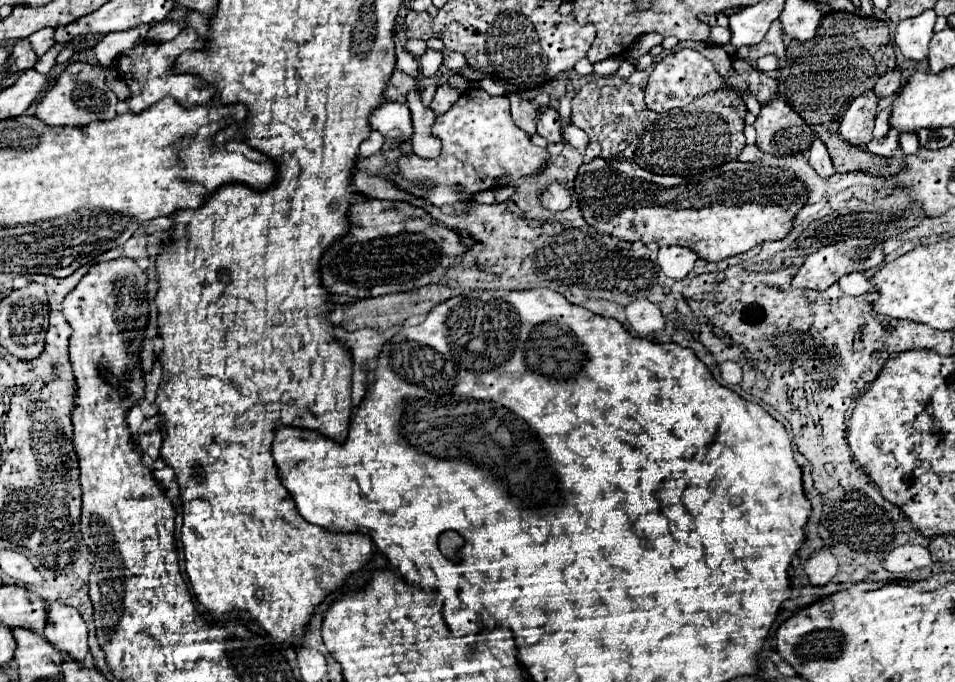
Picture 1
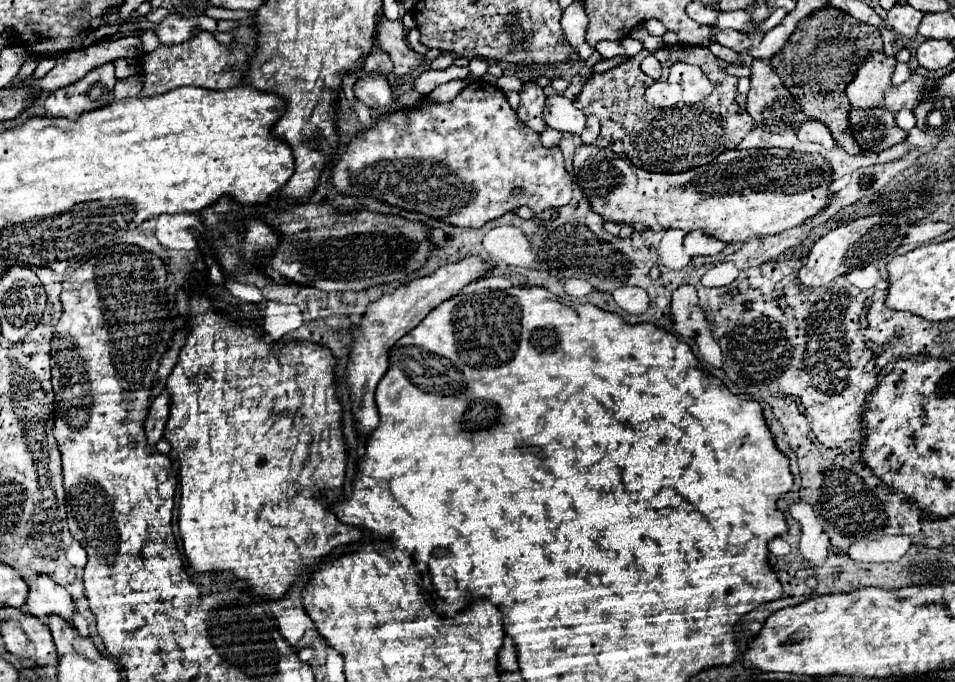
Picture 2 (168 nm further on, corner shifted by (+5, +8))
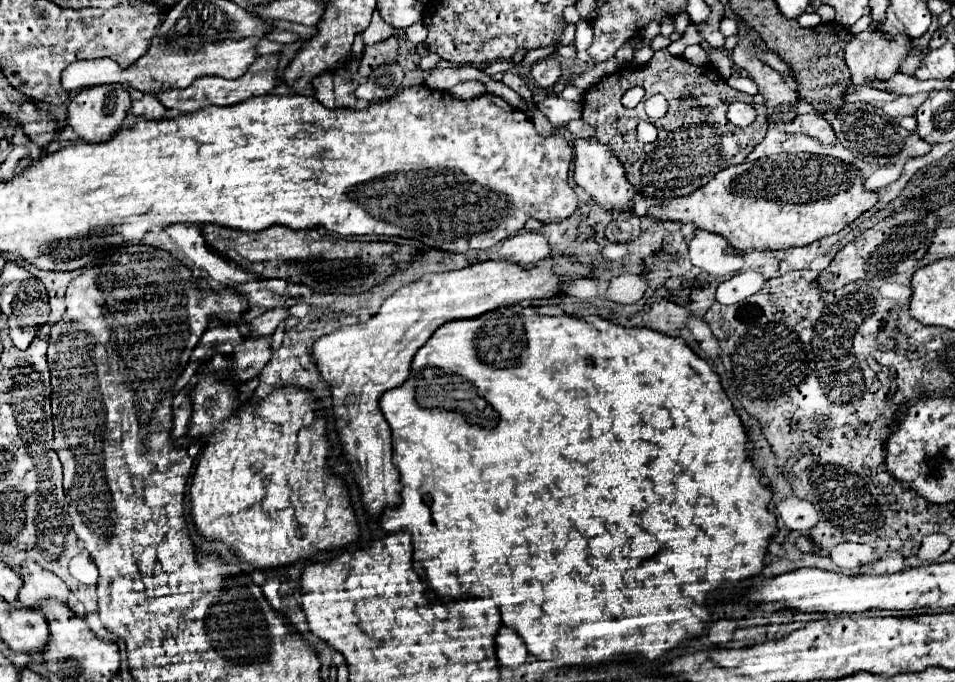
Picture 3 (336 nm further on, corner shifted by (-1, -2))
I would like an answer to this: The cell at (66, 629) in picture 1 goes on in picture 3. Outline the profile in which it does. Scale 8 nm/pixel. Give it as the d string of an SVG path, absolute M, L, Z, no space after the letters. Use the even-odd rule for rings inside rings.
M24 560L20 568L20 576L24 580L24 586L18 592L18 602L22 606L32 608L46 598L56 598L62 602L68 600L66 584L54 572L44 570L38 562Z

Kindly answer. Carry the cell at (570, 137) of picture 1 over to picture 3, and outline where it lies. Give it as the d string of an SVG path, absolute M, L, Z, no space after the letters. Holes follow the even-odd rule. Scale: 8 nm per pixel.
M544 96L538 100L538 110L546 114L554 128L568 124L570 120L578 120L582 116L582 106L576 102L568 102L560 96Z

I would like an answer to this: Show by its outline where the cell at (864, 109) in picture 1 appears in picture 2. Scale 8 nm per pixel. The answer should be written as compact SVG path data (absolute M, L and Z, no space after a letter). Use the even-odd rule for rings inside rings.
M872 52L860 66L856 78L846 86L846 96L852 108L876 108L884 104L884 92L892 86L896 58L884 52Z

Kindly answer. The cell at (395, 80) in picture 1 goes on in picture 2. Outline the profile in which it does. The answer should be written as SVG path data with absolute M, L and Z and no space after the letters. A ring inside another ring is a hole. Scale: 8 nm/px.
M374 46L372 52L368 54L366 62L364 62L362 72L364 74L390 74L392 72L392 60L380 46Z

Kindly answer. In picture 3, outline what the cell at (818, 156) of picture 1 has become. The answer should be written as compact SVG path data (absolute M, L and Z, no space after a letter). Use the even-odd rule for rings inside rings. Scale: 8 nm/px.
M808 112L802 116L796 116L792 122L784 124L784 132L790 134L808 134L812 138L818 138L824 146L832 146L836 140L836 134L832 126L818 114L818 112Z

